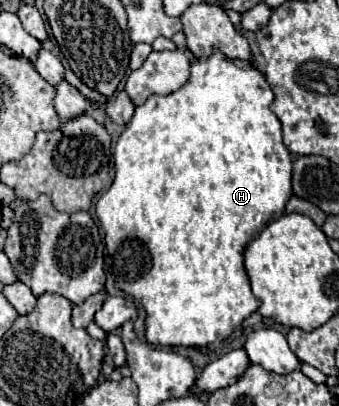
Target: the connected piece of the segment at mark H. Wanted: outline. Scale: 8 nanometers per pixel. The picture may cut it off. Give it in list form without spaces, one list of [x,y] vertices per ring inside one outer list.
[[[218,49],[206,61],[192,63],[192,75],[188,83],[170,95],[152,95],[144,105],[134,111],[132,121],[126,125],[114,146],[115,177],[112,187],[96,201],[96,215],[106,233],[106,249],[110,259],[110,273],[118,289],[142,303],[146,311],[146,341],[152,345],[168,347],[208,347],[216,341],[226,339],[244,319],[248,319],[260,307],[260,299],[250,291],[250,281],[244,271],[244,249],[270,221],[284,213],[284,207],[292,195],[292,155],[282,143],[282,125],[270,111],[274,93],[264,75],[250,63],[232,61]]]

